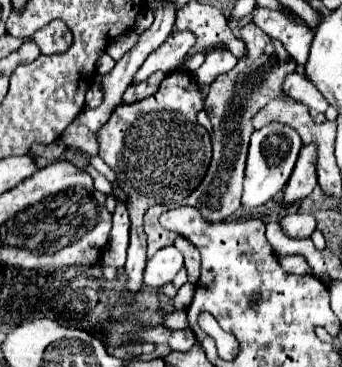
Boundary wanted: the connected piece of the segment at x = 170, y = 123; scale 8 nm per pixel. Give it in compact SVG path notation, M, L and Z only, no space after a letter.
M172 71L164 77L160 89L152 97L136 101L132 105L118 105L108 123L98 133L98 155L116 171L120 187L128 195L128 213L132 227L128 259L124 265L124 289L132 295L140 291L142 273L146 267L146 233L142 229L142 217L146 209L160 203L180 205L190 193L196 191L196 187L204 179L204 173L208 171L208 161L212 159L212 141L208 131L196 121L196 115L202 109L204 97L200 93L196 77L192 77L190 71Z

